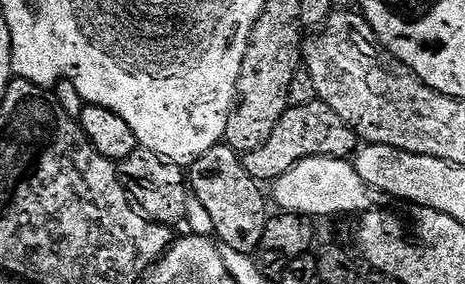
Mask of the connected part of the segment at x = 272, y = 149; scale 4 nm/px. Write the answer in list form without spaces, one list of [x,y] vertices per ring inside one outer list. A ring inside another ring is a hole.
[[[323,101],[304,103],[304,107],[291,105],[284,111],[280,123],[276,123],[276,131],[268,138],[264,147],[256,147],[256,151],[242,157],[248,175],[252,175],[260,183],[273,183],[279,181],[288,171],[304,159],[313,157],[341,157],[349,158],[359,148],[360,138],[354,134]],[[351,152],[351,153],[350,153]],[[350,153],[350,154],[349,154]],[[267,181],[267,182],[266,182]]]

